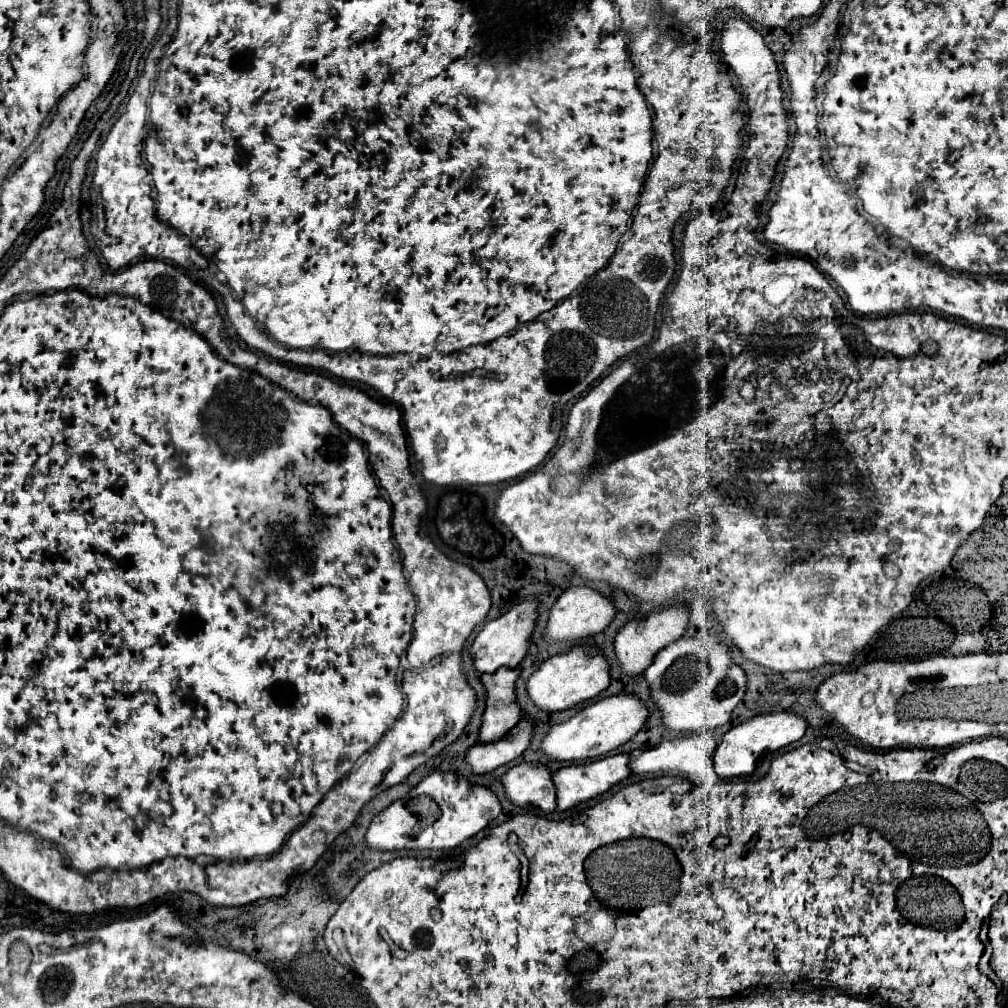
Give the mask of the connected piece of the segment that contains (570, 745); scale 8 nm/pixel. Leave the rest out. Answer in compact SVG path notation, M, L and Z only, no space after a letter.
M616 694L602 698L584 710L580 710L576 716L572 716L568 722L552 726L550 734L542 742L542 750L552 760L584 760L584 758L596 758L612 752L614 748L628 742L646 722L648 708L644 702L634 694Z

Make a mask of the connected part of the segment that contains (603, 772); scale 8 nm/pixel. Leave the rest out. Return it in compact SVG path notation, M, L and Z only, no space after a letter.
M616 754L588 764L572 764L554 774L558 788L558 810L596 798L632 774L630 754Z

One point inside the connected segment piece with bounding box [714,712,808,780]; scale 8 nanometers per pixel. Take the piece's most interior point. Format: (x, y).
(740, 749)

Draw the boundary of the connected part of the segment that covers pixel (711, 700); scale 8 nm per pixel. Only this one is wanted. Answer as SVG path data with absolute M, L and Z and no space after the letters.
M700 630L696 638L682 636L678 642L672 642L664 650L660 650L654 658L654 664L646 668L644 676L652 688L656 704L664 714L664 726L668 726L674 732L698 732L702 728L716 728L726 724L732 716L732 710L746 692L746 672L732 662L728 646L720 642L716 636L712 636L708 630Z

